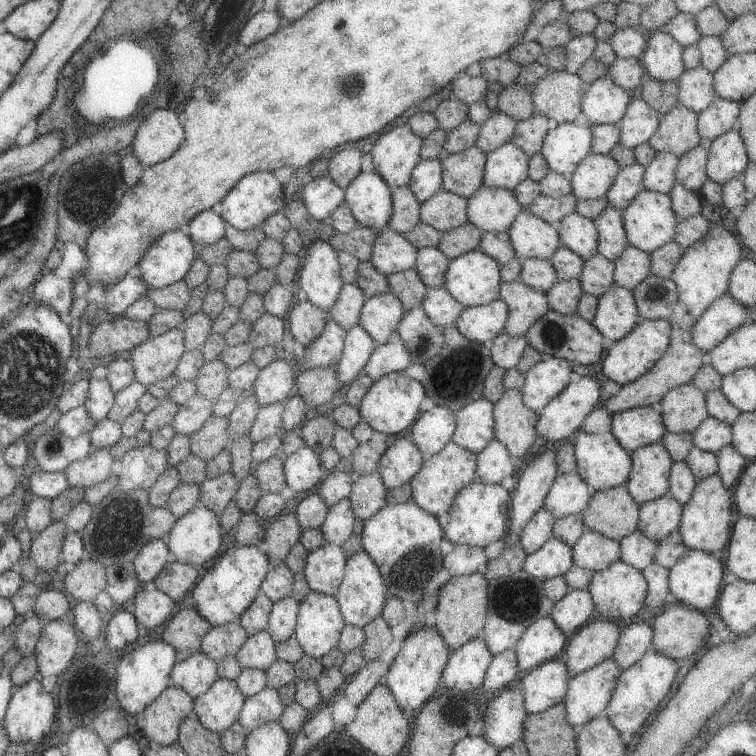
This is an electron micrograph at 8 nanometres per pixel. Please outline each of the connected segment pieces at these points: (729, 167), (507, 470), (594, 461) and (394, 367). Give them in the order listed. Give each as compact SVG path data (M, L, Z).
M735 128L711 141L706 156L705 175L719 185L743 174L749 162L741 136Z
M491 440L481 452L476 454L477 466L475 480L485 484L500 484L503 478L518 472L519 462L514 462L505 446L497 440Z
M610 432L604 434L583 433L572 439L576 461L575 472L594 492L623 485L630 474L631 464L627 453L612 438Z
M392 333L384 344L373 350L373 354L369 356L369 360L363 366L362 374L375 381L391 372L404 371L412 364L411 354L405 350L398 335Z

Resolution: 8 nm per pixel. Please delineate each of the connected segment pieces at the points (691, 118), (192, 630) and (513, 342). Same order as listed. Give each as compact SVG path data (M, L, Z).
M675 105L661 116L655 132L647 140L653 150L681 157L698 146L697 113Z
M194 607L181 608L165 622L161 641L173 646L175 661L180 662L199 651L201 638L210 627L211 624L201 618Z
M500 333L489 343L490 363L503 370L515 367L528 343L524 336L511 337Z

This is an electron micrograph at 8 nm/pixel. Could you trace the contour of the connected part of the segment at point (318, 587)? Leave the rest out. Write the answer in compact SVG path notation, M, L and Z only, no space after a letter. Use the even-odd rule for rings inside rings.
M324 543L309 551L302 571L308 589L334 597L345 564L346 557L337 544Z

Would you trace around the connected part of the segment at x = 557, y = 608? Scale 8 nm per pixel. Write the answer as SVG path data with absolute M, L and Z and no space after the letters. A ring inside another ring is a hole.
M586 589L568 590L553 604L548 616L551 622L569 638L591 620L593 609L593 602Z

